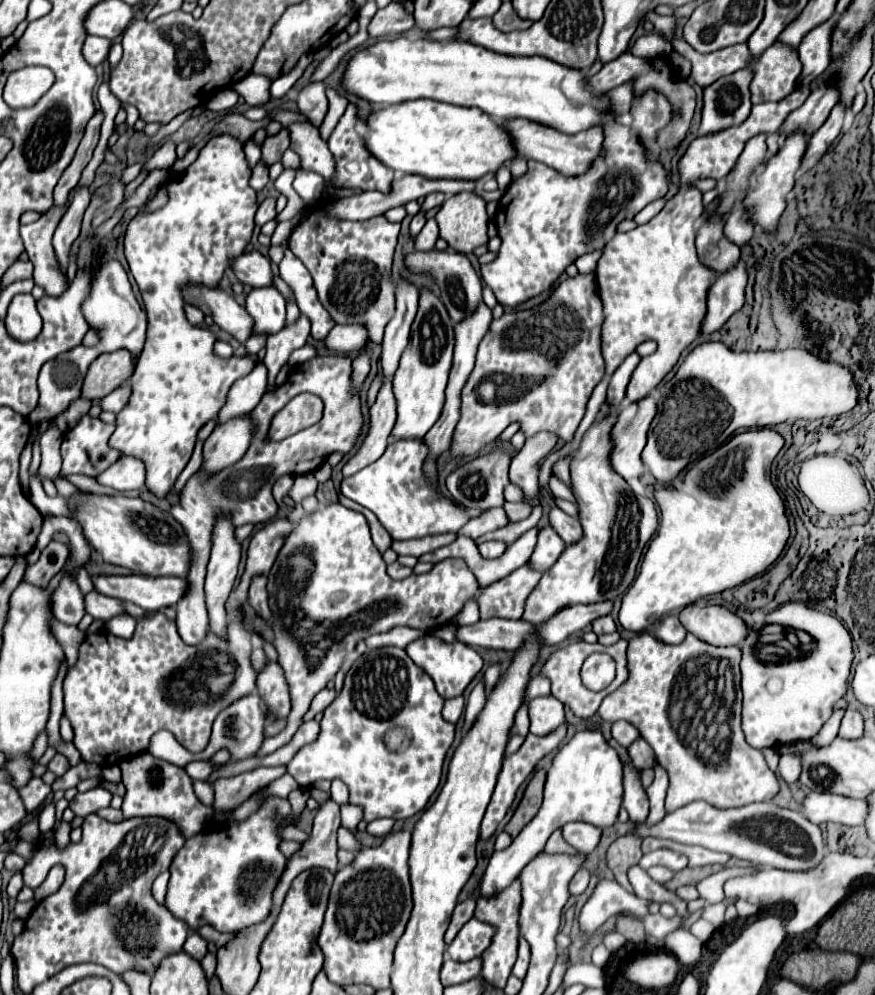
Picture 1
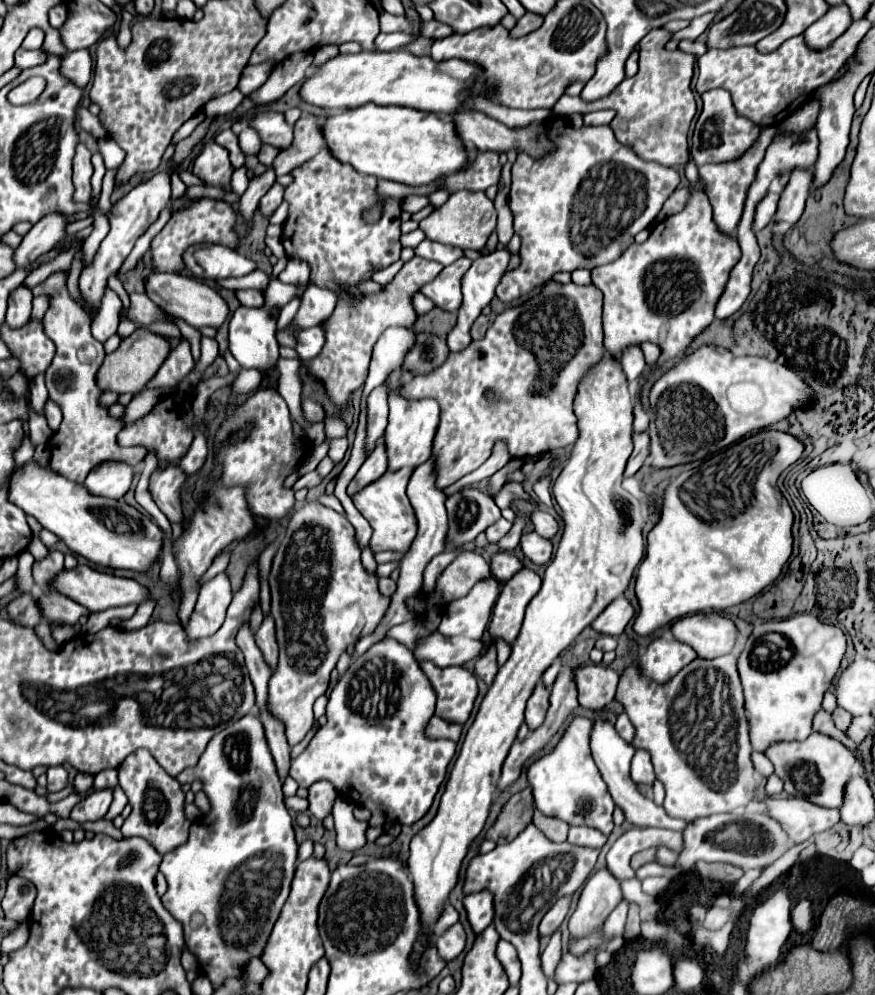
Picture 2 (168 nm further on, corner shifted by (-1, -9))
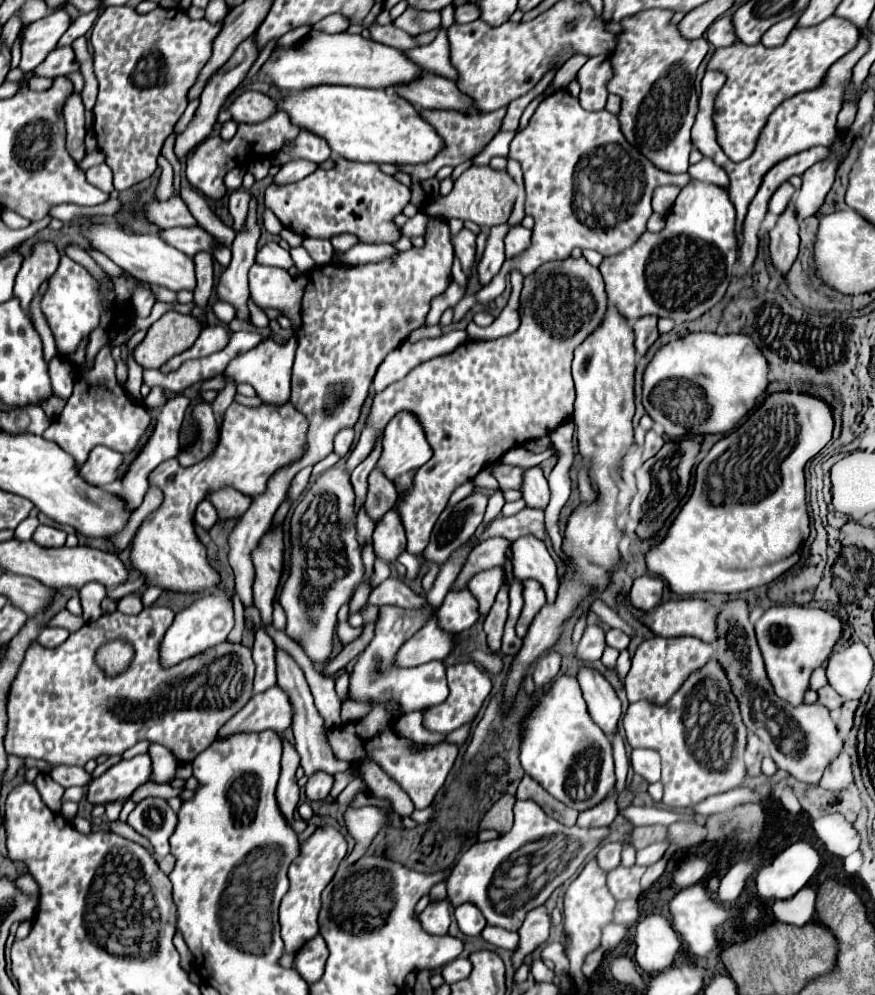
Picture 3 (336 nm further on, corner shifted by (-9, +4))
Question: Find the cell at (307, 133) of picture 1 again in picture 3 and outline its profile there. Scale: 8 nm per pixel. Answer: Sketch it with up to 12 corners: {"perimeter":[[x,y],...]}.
{"perimeter":[[247,90],[227,106],[235,122],[259,122],[275,100]]}

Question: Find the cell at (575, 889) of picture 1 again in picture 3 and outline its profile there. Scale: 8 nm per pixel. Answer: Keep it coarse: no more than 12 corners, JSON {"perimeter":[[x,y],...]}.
{"perimeter":[[545,906],[525,916],[511,954],[513,970],[549,938]]}

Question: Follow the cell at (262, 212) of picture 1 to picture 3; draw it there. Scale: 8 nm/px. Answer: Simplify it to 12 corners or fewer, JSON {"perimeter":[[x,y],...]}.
{"perimeter":[[289,160],[275,176],[277,184],[303,180],[317,170],[315,162]]}

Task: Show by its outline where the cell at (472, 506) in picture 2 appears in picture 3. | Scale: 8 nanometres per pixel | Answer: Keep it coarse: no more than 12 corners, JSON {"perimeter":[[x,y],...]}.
{"perimeter":[[475,492],[437,518],[423,560],[443,564],[483,522]]}

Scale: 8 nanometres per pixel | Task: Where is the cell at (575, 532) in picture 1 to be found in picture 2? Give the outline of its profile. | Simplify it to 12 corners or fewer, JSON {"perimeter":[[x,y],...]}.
{"perimeter":[[535,511],[531,521],[541,537],[553,539],[557,519],[547,511]]}

